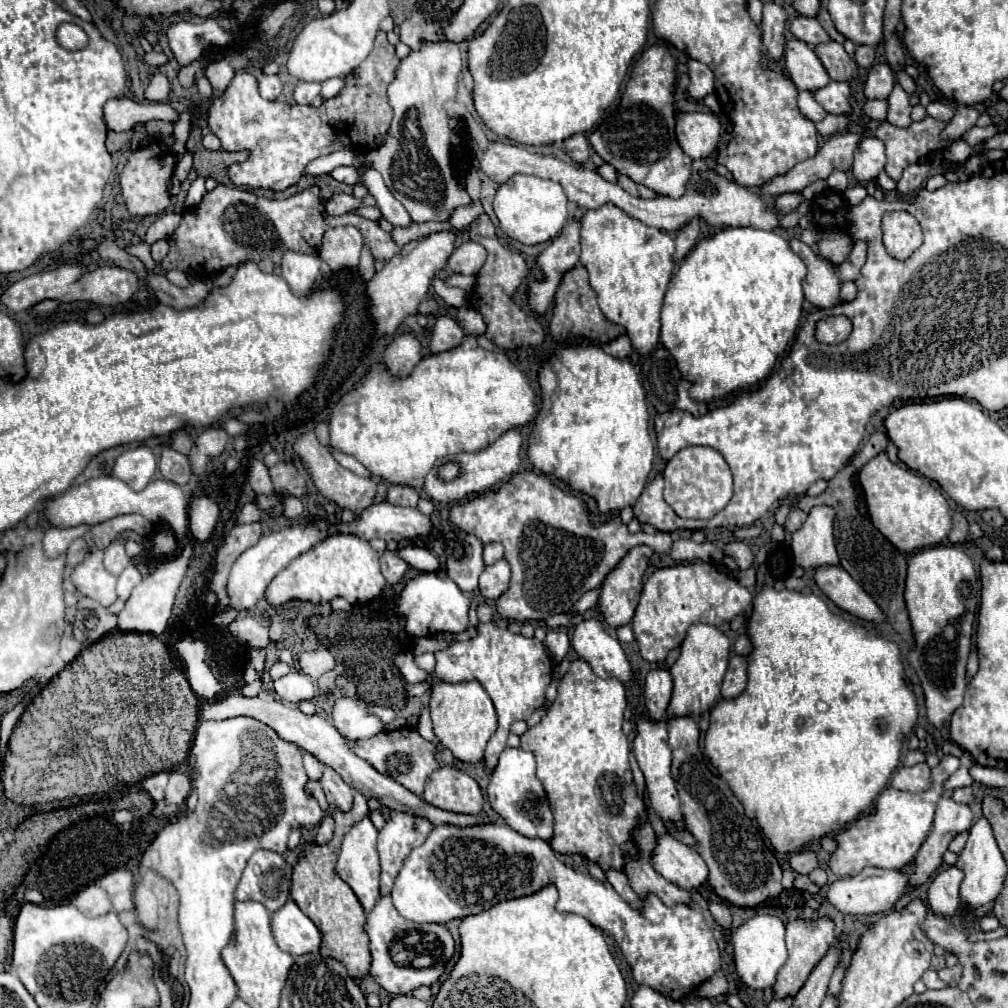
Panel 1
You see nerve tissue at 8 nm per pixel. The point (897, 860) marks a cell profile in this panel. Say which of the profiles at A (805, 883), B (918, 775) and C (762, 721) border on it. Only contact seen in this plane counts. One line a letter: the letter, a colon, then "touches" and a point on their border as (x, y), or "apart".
A: apart
B: touches (912, 791)
C: touches (850, 823)

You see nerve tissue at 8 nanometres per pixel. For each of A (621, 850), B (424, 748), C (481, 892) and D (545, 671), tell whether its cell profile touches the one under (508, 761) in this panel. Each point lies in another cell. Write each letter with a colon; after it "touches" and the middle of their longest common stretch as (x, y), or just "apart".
A: touches (543, 788)
B: apart
C: touches (522, 833)
D: touches (498, 759)

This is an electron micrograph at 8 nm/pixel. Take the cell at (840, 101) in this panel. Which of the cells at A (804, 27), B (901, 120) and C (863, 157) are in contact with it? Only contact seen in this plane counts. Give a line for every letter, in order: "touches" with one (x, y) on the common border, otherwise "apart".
A: apart
B: apart
C: apart

